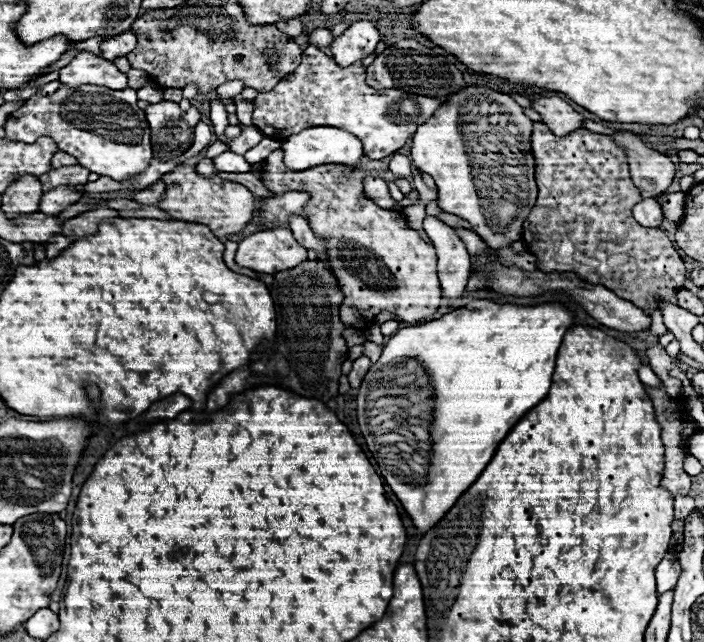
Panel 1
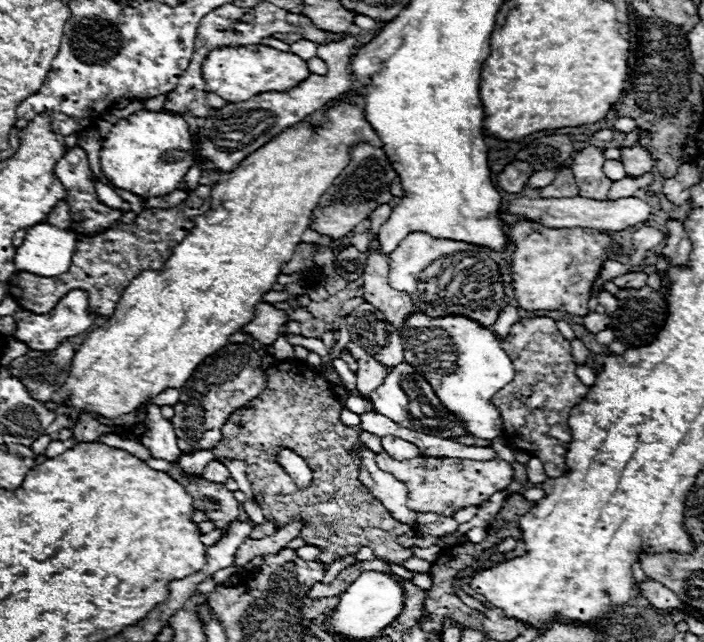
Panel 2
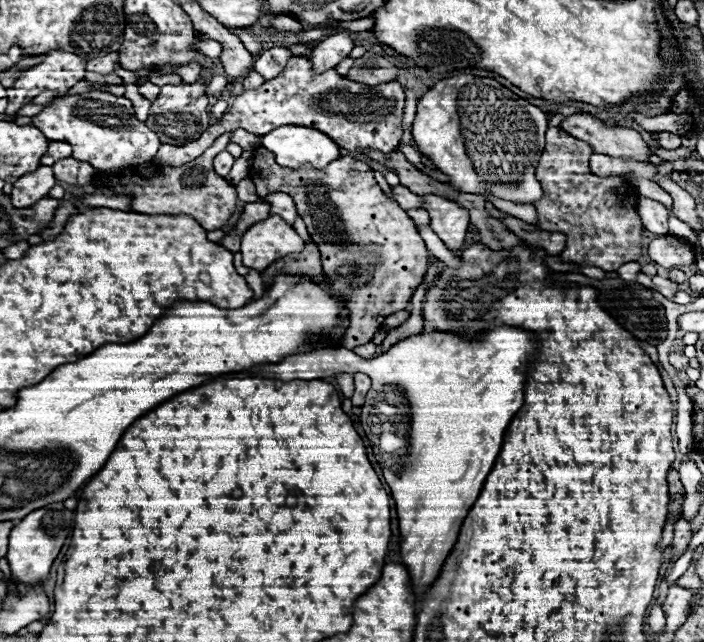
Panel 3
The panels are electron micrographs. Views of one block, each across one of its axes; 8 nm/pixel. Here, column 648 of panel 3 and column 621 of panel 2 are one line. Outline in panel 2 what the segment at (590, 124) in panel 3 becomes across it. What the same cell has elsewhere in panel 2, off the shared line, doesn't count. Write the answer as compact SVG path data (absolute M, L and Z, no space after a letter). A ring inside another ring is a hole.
M632 146L632 148L620 148L620 154L622 154L622 164L624 164L624 170L630 178L638 178L638 176L644 176L646 172L652 172L652 158L650 154L640 148L640 146Z

